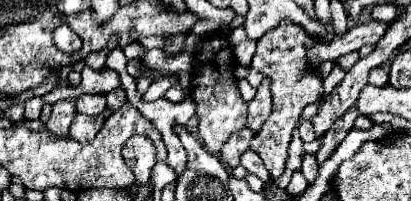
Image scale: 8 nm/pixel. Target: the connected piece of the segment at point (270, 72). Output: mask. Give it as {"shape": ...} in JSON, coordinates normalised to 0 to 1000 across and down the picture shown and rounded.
{"shape":[[[686,114],[681,134],[667,134],[628,204],[628,234],[613,294],[613,343],[642,363],[642,383],[657,393],[667,542],[652,602],[637,622],[637,642],[613,692],[608,741],[633,771],[662,891],[691,861],[691,811],[701,781],[701,721],[710,692],[710,652],[720,642],[740,532],[788,483],[779,353],[774,333],[749,333],[749,284],[745,284],[749,244],[759,244],[769,204],[774,194],[759,194],[759,174],[740,154],[740,134],[720,134],[720,114]]]}

